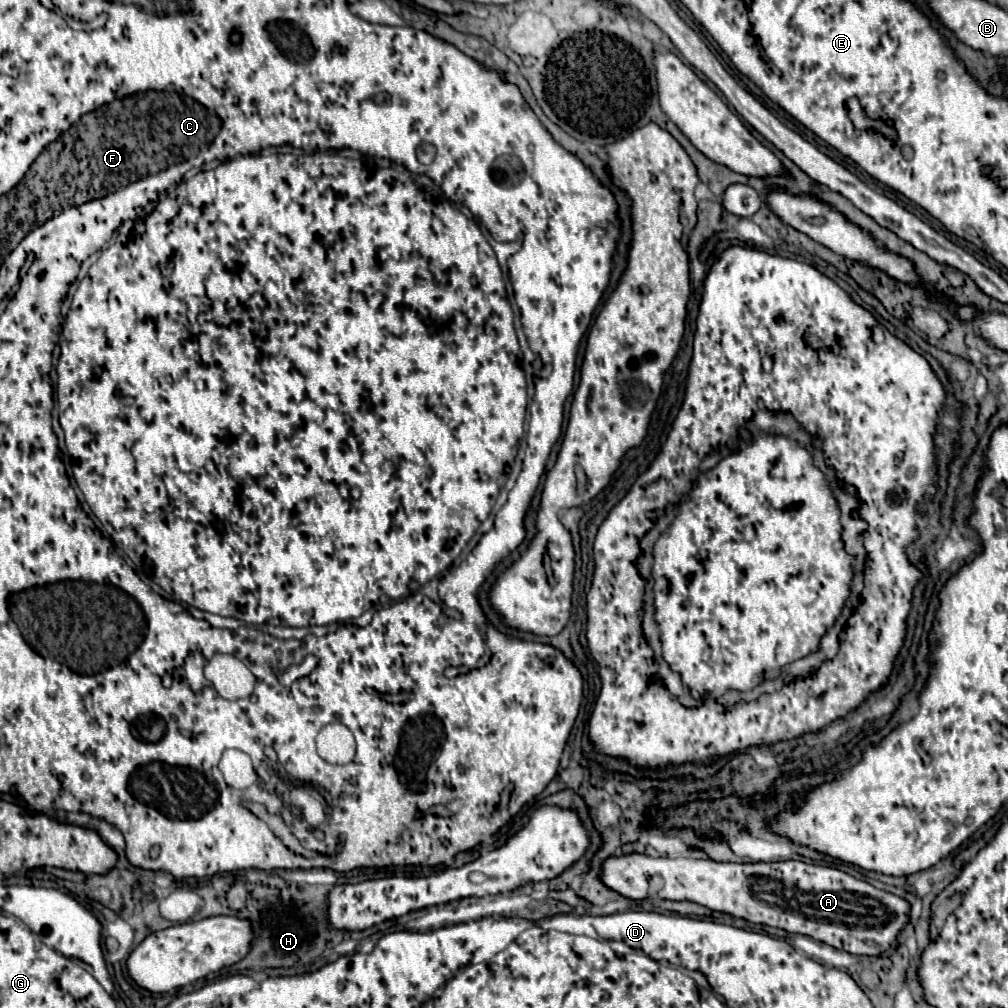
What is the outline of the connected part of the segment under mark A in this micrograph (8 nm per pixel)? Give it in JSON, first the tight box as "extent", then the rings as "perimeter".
{"extent":[602,854,911,956],"perimeter":[[[640,854],[614,856],[602,866],[602,882],[632,900],[650,896],[690,900],[710,910],[728,912],[752,924],[776,926],[810,936],[828,946],[858,956],[880,956],[908,922],[911,906],[897,895],[874,888],[846,872],[828,866],[786,862],[734,864],[708,858],[652,858]]]}

